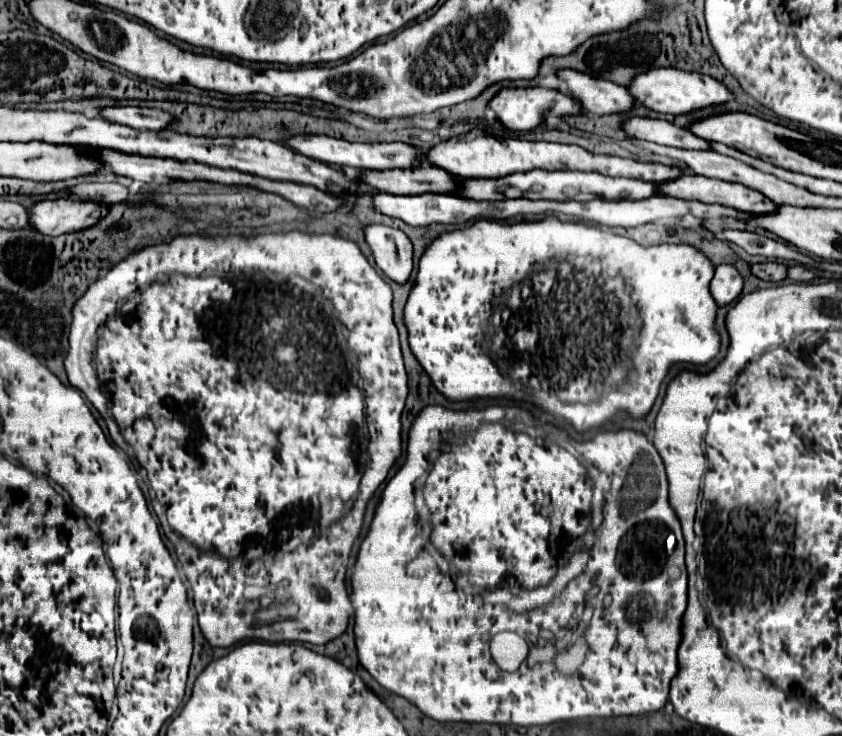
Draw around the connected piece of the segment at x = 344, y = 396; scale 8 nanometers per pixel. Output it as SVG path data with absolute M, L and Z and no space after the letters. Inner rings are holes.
M290 230L290 232L258 234L254 238L238 236L238 234L216 236L216 238L190 234L190 236L176 236L168 244L146 246L146 248L134 252L132 256L120 260L112 268L112 272L108 272L106 276L92 282L88 286L88 290L76 300L76 304L72 306L70 350L68 350L68 356L64 360L64 368L66 368L66 374L68 374L68 382L74 388L78 388L80 392L86 394L86 398L102 414L104 420L112 420L112 416L114 416L114 420L120 428L120 434L132 446L134 456L140 462L140 466L148 472L150 486L154 488L158 502L164 504L164 508L166 508L166 518L168 518L170 528L176 534L180 534L184 540L190 542L190 544L184 544L184 540L176 540L176 536L170 536L174 550L176 550L176 558L182 564L184 574L186 574L186 578L192 586L192 598L194 598L194 608L198 612L200 630L212 646L230 648L232 644L236 644L244 638L258 638L258 640L268 640L268 642L292 640L292 642L326 644L326 642L330 642L330 640L334 640L334 638L338 638L340 634L346 632L348 620L350 620L350 614L352 614L352 602L350 602L350 596L348 596L348 590L346 590L346 570L348 570L350 552L352 552L354 540L360 536L368 500L374 496L378 486L386 480L394 462L402 456L402 422L400 422L400 416L402 416L406 396L408 396L408 386L406 386L408 378L406 378L406 370L404 370L404 362L402 362L398 330L392 322L392 290L386 284L386 280L382 280L380 274L368 264L366 256L360 252L360 248L352 240L346 240L346 238L334 236L334 234L308 234L308 232L300 232L300 230ZM206 270L224 270L224 272L240 270L240 272L234 272L230 276L230 286L234 290L232 300L214 300L210 296L208 288L204 288L204 290L200 288L202 278L204 278L200 274L204 274ZM308 280L322 290L312 286ZM346 328L350 330L350 336L348 336ZM96 374L100 376L100 382L110 392L112 416L108 412L108 398L104 396ZM366 424L368 424L369 443L367 452L369 460L363 469L362 478L360 478L360 468L362 468L360 462L362 462L362 456L364 456L362 454L362 442L360 442L360 436L362 436L360 430ZM346 512L348 512L348 520L340 520ZM226 540L228 540L228 544L232 544L232 548L238 548L238 552L244 558L252 560L252 564L248 564L248 560L232 560L232 564L224 564L224 560L220 560L220 556L226 558L226 552L230 554ZM270 548L276 548L278 552L282 552L282 556L264 558ZM262 566L268 570L268 580L266 580L264 586L274 586L274 590L268 590L266 596L272 598L272 596L276 596L276 592L288 592L290 602L298 606L298 614L294 618L280 618L280 620L274 618L274 620L268 620L268 622L258 618L258 608L260 608L258 600L256 600L254 594L246 592L246 588L256 584L254 578L256 578L256 574L260 572Z

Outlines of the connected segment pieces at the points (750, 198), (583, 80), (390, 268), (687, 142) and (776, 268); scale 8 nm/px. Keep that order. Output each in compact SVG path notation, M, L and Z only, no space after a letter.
M684 174L680 180L670 180L662 182L660 188L664 190L664 196L674 196L674 198L684 198L684 200L700 200L706 204L722 204L722 206L732 206L742 212L750 214L774 214L778 206L768 200L764 194L750 190L742 184L728 184L724 180L712 180L704 178L698 174Z
M560 70L558 78L568 84L568 94L576 96L590 116L628 116L638 106L638 100L628 92L628 88L616 86L608 80L584 76L582 72L572 70Z
M370 224L364 228L364 238L374 254L376 266L394 282L404 284L412 272L412 242L396 228Z
M628 116L624 122L624 128L630 136L638 140L648 140L662 146L672 148L684 148L684 150L710 150L708 142L698 138L686 128L678 128L666 120L652 120L642 116Z
M764 262L764 264L754 266L754 276L758 276L760 280L782 282L786 280L786 272L788 272L788 266L780 262Z

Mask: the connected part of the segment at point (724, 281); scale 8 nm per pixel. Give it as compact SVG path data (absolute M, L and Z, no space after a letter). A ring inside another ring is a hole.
M716 266L716 274L710 284L710 292L720 306L734 302L744 288L744 280L734 266Z

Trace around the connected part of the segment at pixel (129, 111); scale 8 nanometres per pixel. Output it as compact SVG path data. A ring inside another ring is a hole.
M122 106L122 108L104 108L100 112L102 118L112 120L116 124L124 124L136 130L164 130L168 128L174 118L164 112L164 110L156 110L156 108L138 108L138 106Z

